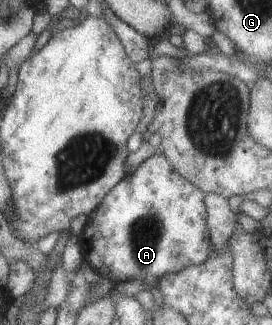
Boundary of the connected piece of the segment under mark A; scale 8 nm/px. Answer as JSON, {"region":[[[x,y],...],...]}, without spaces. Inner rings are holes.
{"region":[[[155,152],[146,158],[132,175],[127,175],[117,184],[99,208],[90,215],[80,237],[84,248],[84,260],[101,276],[116,283],[139,281],[147,276],[160,280],[165,275],[203,264],[209,260],[209,255],[214,249],[210,234],[207,236],[210,226],[206,196],[207,193],[201,187],[177,172],[164,152]]]}

